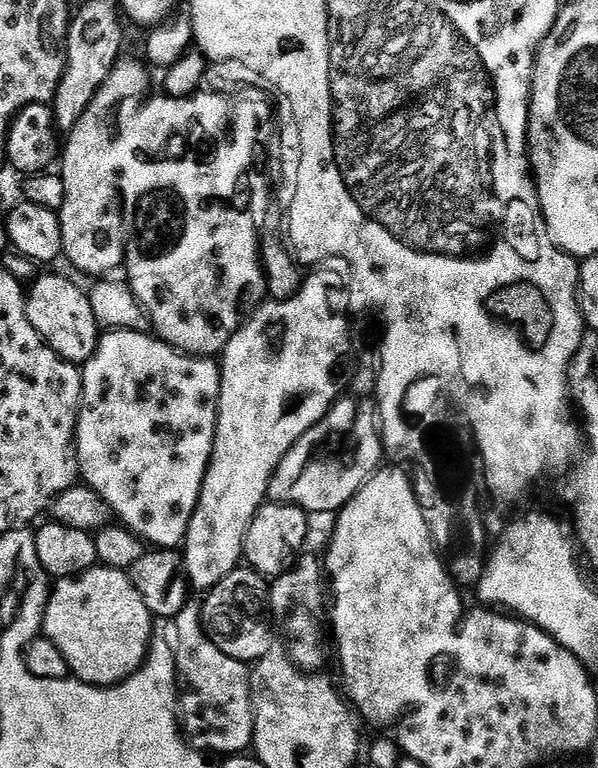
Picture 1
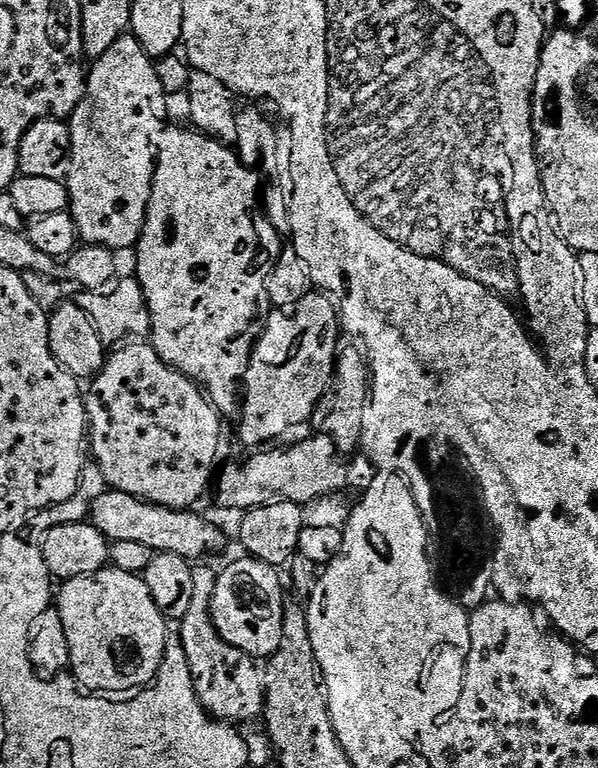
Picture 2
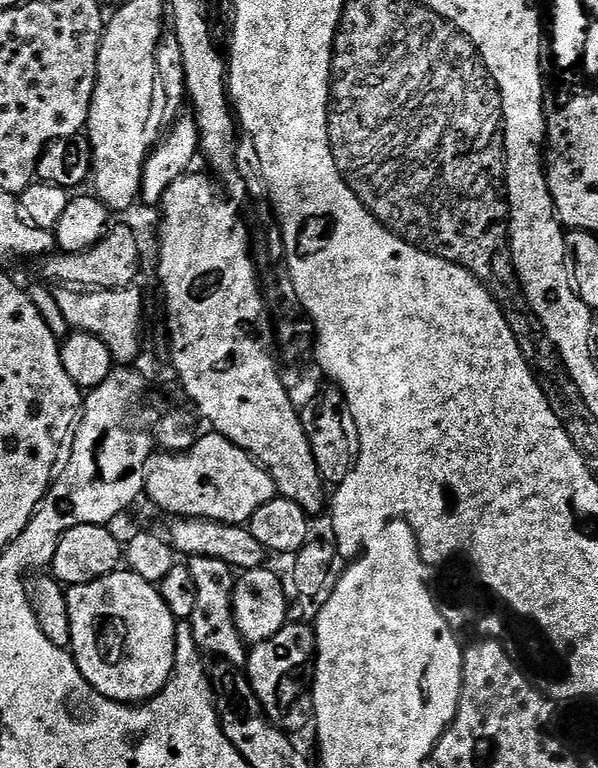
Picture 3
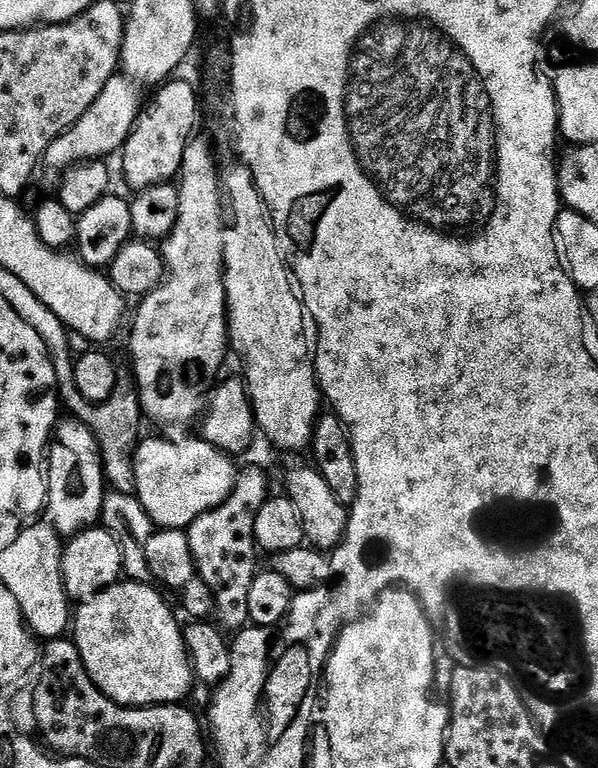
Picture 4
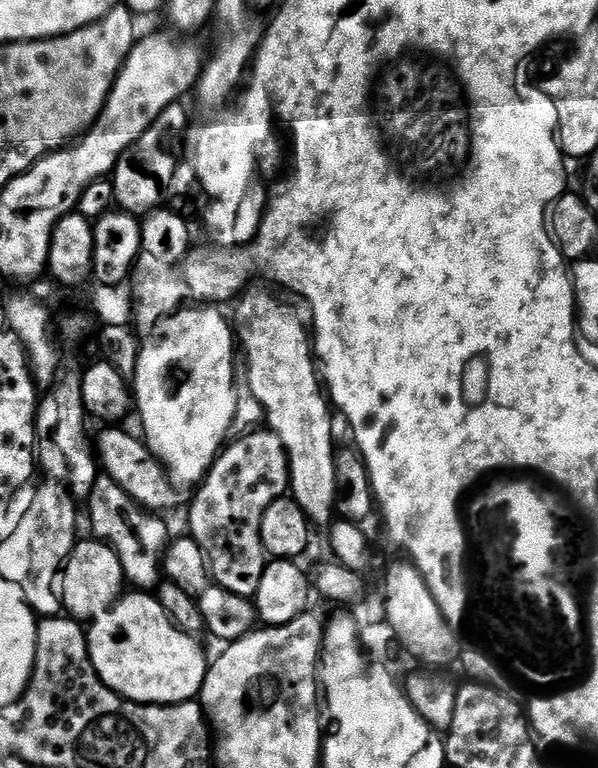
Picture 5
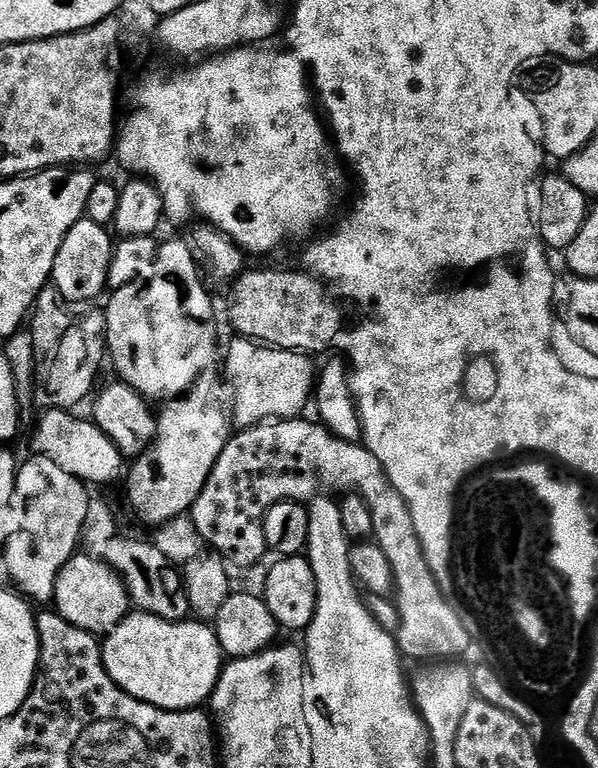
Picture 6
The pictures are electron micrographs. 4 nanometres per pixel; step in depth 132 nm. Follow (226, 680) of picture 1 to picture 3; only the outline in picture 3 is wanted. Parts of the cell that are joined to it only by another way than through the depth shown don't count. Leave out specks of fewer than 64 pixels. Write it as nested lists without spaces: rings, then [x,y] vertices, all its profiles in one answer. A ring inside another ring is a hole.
[[[193,556],[187,561],[187,566],[198,586],[198,602],[191,619],[194,642],[200,647],[201,653],[209,657],[216,656],[212,658],[217,661],[237,666],[247,665],[250,648],[242,638],[234,618],[237,573],[226,562],[214,557]]]

